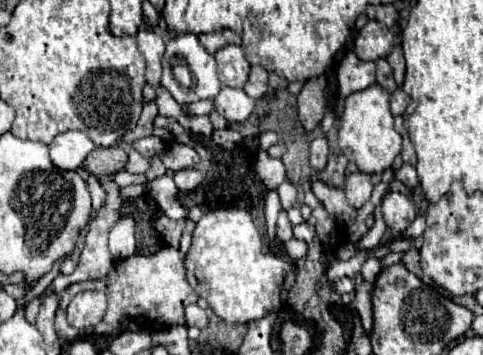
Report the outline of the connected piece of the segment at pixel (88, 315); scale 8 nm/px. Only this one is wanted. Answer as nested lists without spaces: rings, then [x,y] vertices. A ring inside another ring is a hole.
[[[82,291],[68,305],[68,323],[76,329],[94,327],[106,311],[106,295],[100,291]]]

